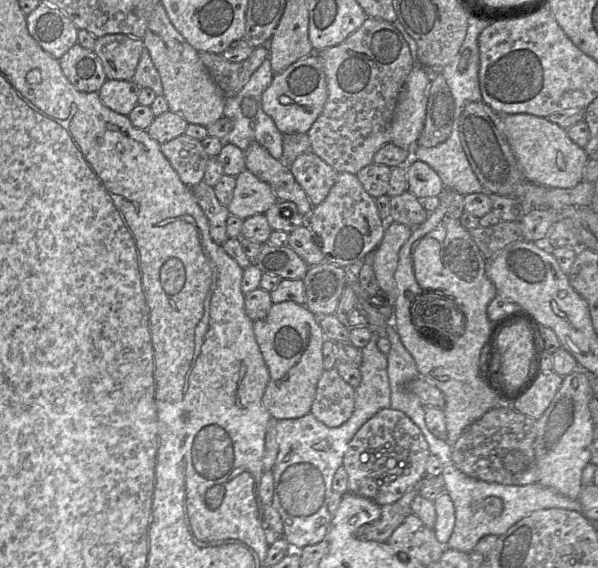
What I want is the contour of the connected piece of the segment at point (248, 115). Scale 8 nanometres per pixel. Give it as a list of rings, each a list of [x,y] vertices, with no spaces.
[[[267,57],[252,74],[245,86],[235,96],[226,98],[223,113],[224,117],[231,120],[232,129],[223,142],[233,144],[244,152],[249,144],[255,141],[263,146],[274,159],[281,160],[283,134],[278,130],[271,117],[264,112],[261,102],[262,94],[271,84],[273,76],[271,63]]]

